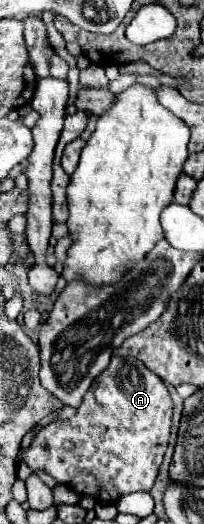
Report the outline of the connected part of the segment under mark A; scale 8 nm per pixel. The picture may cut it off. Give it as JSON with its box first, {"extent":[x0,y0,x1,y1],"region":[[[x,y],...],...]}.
{"extent":[23,357,173,503],"region":[[[111,357],[105,373],[101,373],[87,391],[77,415],[69,421],[51,421],[43,427],[23,457],[33,471],[49,473],[59,485],[65,485],[79,495],[89,495],[99,503],[117,503],[119,497],[127,493],[151,491],[169,445],[171,423],[173,399],[161,377],[145,369],[137,359]]]}

